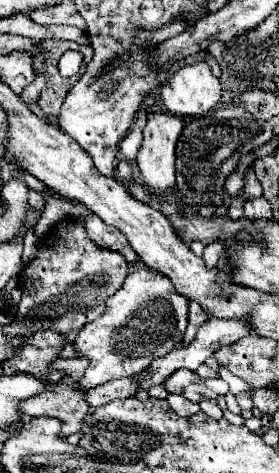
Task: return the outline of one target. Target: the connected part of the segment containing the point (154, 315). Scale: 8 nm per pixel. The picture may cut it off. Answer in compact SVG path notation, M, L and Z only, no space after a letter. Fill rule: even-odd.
M150 268L132 270L126 276L122 288L114 296L110 296L106 300L104 314L100 318L88 322L80 330L80 334L76 336L76 340L74 340L76 356L90 360L84 376L78 380L78 390L88 390L88 388L100 386L100 384L116 380L116 378L134 376L140 370L148 368L154 358L160 358L160 356L168 354L168 348L174 348L176 344L182 342L186 324L188 324L188 298L184 298L182 294L176 292L176 288L172 286L170 278L166 278L164 274L154 272Z

